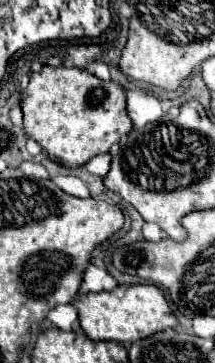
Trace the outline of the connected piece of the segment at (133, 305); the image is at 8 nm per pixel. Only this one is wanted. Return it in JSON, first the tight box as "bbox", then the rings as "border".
{"bbox":[73,284,179,346],"border":[[[131,284],[117,286],[111,292],[89,292],[73,300],[79,310],[79,322],[85,334],[93,340],[113,340],[129,346],[141,338],[153,336],[155,332],[175,328],[179,324],[177,316],[171,310],[171,302],[165,298],[165,292],[155,284]]]}

